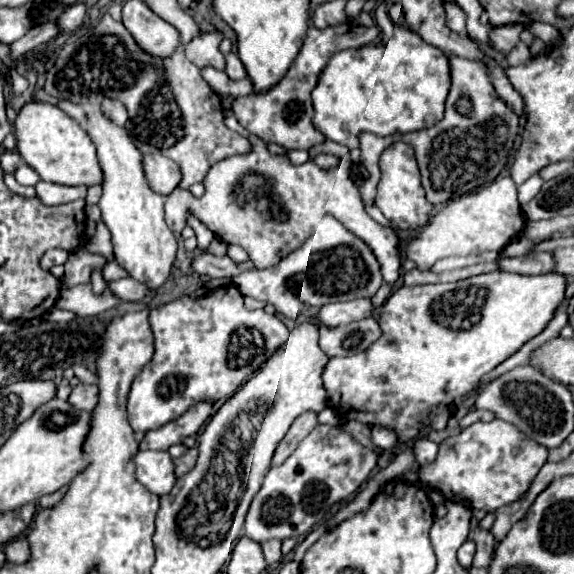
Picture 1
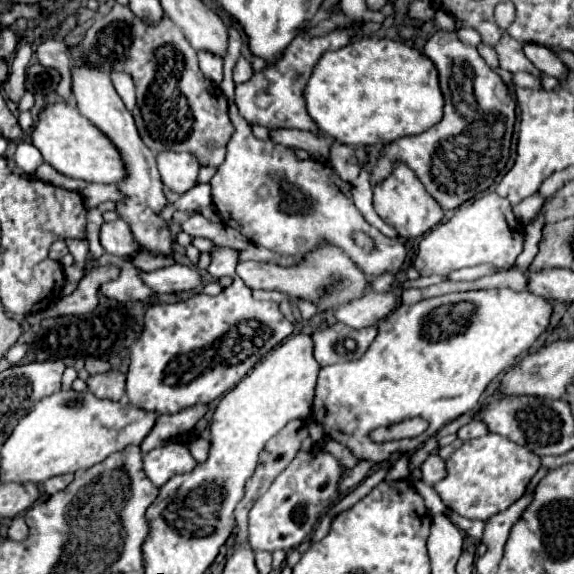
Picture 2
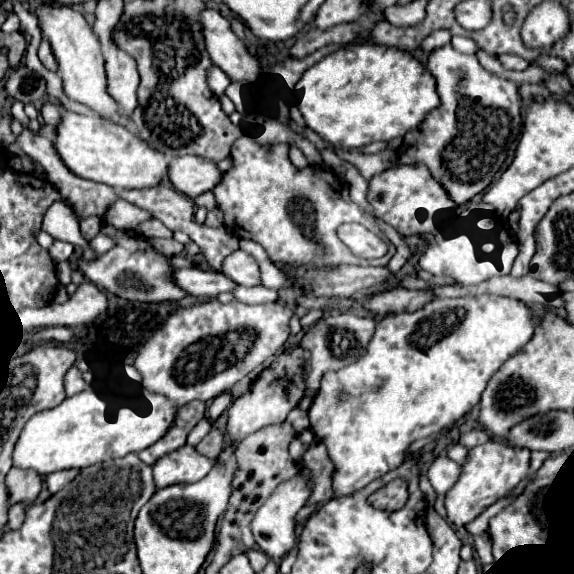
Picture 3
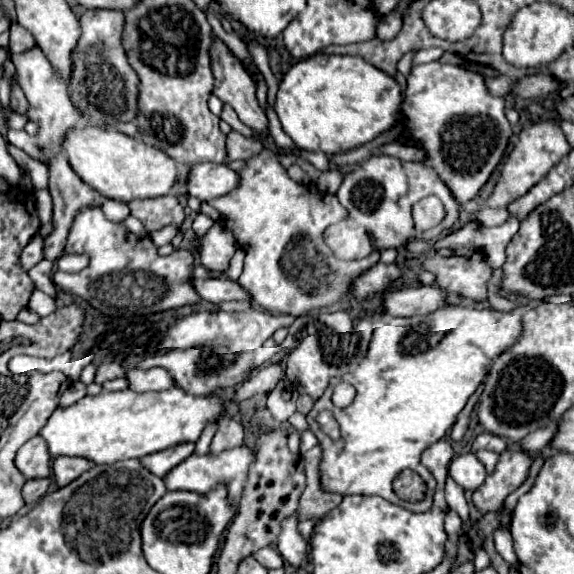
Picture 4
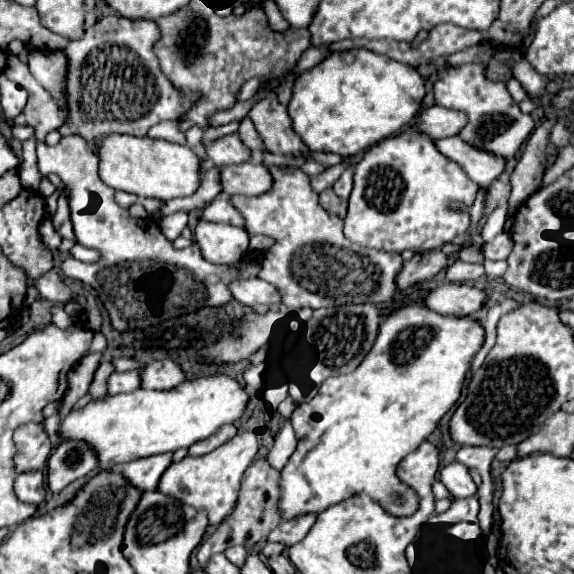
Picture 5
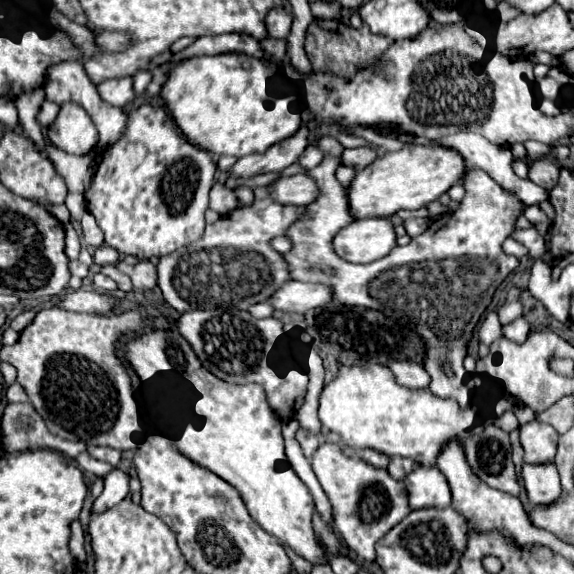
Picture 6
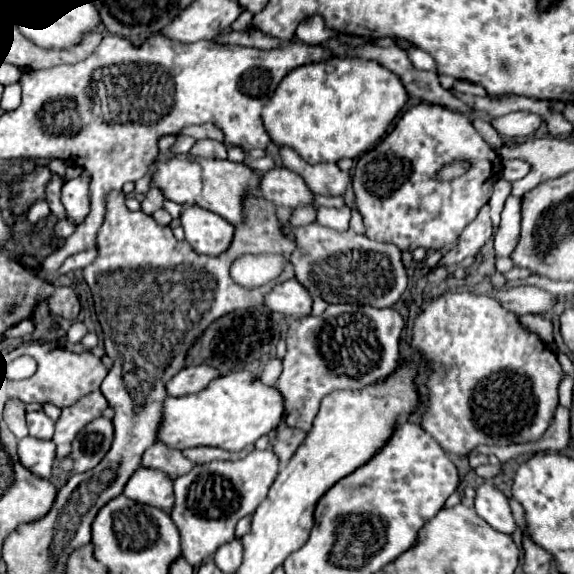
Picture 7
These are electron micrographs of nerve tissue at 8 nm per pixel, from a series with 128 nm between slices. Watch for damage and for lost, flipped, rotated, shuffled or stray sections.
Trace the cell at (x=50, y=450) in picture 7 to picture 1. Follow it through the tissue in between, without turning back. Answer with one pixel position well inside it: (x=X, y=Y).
(x=19, y=553)

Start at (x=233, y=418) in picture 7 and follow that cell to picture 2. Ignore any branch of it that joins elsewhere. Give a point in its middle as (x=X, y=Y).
(x=70, y=432)

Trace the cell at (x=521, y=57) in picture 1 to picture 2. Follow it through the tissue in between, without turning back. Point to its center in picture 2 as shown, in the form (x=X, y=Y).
(x=525, y=79)

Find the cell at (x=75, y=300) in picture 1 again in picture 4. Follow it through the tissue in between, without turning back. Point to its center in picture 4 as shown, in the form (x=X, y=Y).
(x=123, y=277)

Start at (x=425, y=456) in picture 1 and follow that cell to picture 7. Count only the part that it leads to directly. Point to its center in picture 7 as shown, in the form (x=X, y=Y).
(x=492, y=506)

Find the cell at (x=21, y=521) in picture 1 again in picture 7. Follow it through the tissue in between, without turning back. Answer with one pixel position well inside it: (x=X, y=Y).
(x=41, y=428)

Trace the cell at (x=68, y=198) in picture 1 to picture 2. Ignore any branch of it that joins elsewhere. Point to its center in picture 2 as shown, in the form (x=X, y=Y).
(x=47, y=174)

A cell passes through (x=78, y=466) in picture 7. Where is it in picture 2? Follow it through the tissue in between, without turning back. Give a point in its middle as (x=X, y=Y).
(x=57, y=485)

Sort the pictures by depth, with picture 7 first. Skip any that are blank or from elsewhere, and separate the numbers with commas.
7, 6, 5, 4, 3, 2, 1

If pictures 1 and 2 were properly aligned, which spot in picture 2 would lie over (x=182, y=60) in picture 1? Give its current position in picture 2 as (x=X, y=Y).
(x=185, y=50)

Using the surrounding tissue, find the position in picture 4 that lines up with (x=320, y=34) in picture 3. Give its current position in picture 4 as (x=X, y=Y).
(x=297, y=42)

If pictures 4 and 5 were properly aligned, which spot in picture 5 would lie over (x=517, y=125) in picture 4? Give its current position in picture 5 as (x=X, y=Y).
(x=534, y=115)

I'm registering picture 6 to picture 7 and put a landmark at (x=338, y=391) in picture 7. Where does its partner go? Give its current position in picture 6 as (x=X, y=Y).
(x=243, y=394)

